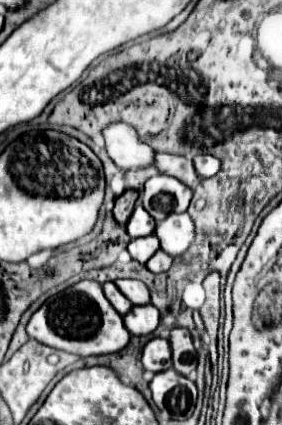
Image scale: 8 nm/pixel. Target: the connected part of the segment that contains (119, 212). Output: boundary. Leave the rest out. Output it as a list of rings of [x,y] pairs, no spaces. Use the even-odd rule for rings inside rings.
[[[125,190],[117,200],[115,200],[115,208],[113,208],[113,216],[119,224],[127,224],[131,212],[133,212],[133,206],[135,206],[135,200],[137,200],[139,192],[137,190]]]

